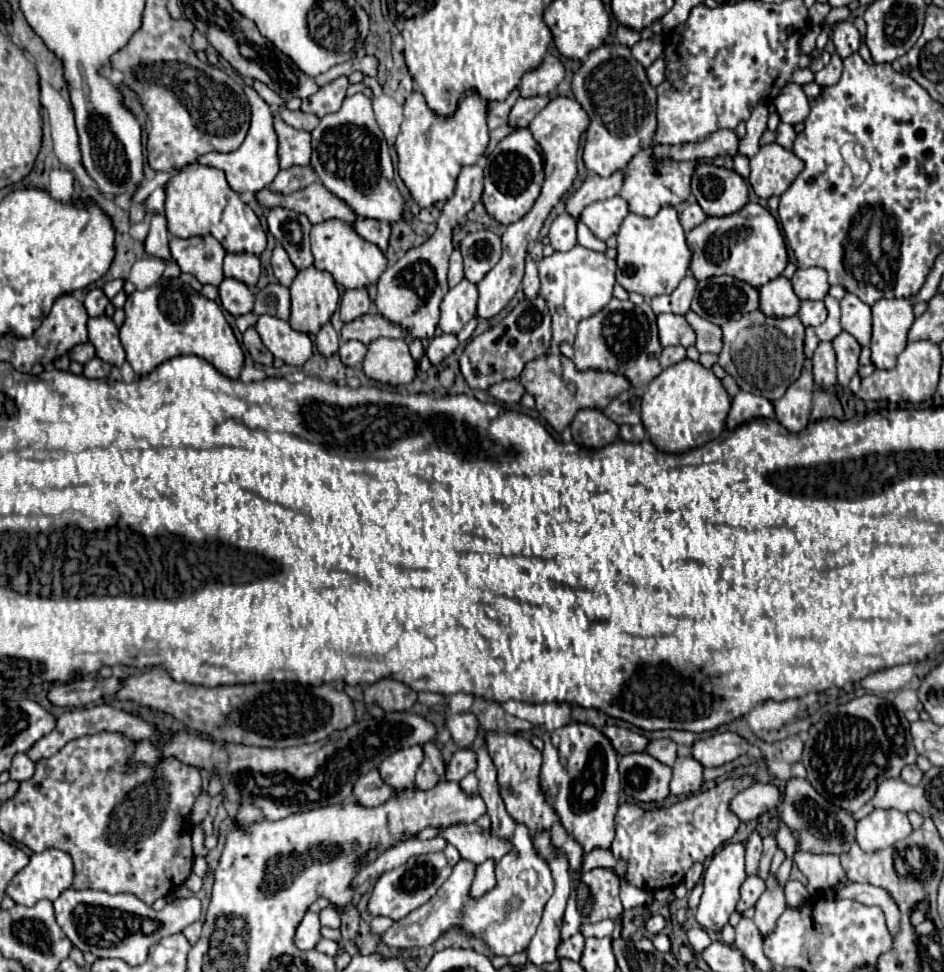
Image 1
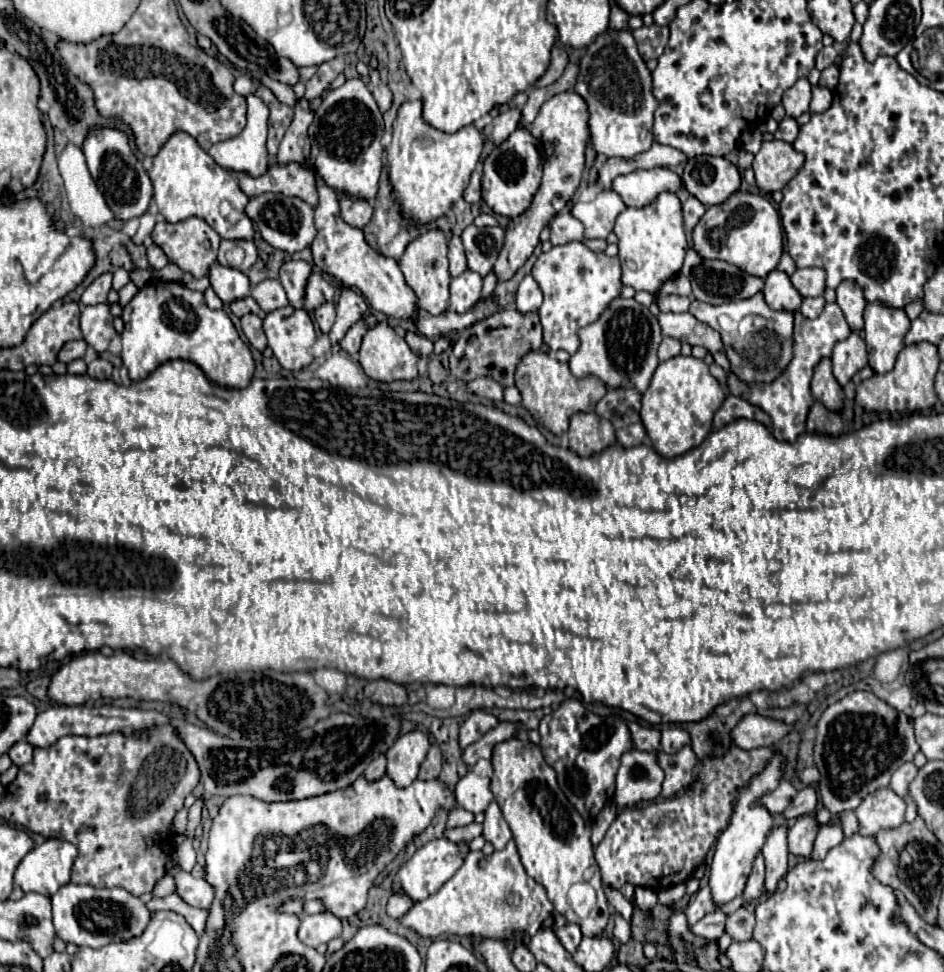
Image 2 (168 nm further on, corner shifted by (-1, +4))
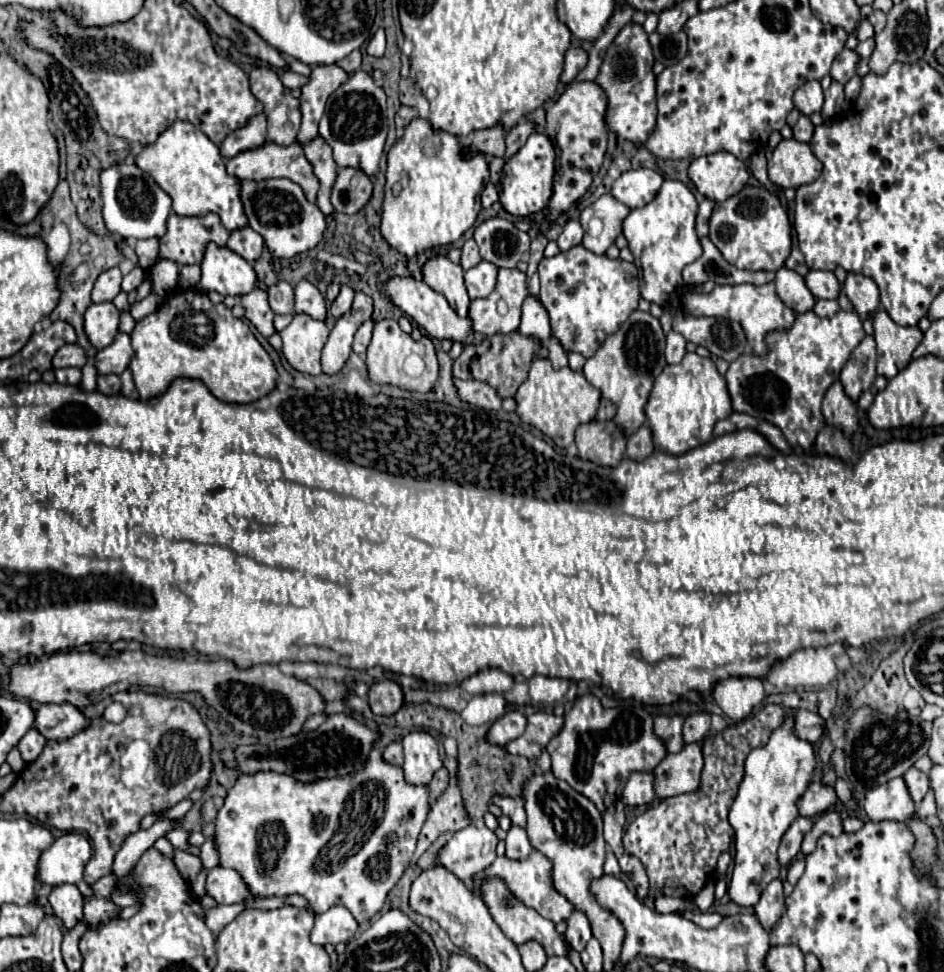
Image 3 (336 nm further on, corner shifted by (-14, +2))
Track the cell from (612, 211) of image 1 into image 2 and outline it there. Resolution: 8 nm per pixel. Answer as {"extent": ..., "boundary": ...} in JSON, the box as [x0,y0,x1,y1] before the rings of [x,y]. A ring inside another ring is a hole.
{"extent":[570,190,626,238],"boundary":[[[610,190],[600,192],[590,202],[576,202],[570,212],[584,224],[586,238],[606,238],[624,208],[626,204],[622,202],[622,198],[614,190]]]}

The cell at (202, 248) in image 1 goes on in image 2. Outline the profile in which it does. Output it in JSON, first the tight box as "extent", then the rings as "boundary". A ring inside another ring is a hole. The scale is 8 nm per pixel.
{"extent":[150,218,220,278],"boundary":[[[190,218],[182,220],[178,224],[170,222],[158,222],[156,228],[152,230],[150,238],[166,252],[168,260],[178,264],[184,272],[190,272],[196,278],[208,276],[210,266],[216,262],[218,256],[218,246],[220,246],[220,236],[216,230],[212,230],[202,218]]]}

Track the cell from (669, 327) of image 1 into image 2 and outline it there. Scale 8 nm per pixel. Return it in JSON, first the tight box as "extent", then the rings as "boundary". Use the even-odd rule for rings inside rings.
{"extent":[658,312,722,354],"boundary":[[[662,312],[658,316],[664,336],[672,336],[680,342],[688,342],[690,346],[704,346],[710,354],[722,350],[722,340],[716,330],[708,324],[696,320],[690,312],[676,314],[676,312]]]}

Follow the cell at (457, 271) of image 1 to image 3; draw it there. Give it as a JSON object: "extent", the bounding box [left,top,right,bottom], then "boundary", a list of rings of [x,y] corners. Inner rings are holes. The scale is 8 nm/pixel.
{"extent":[461,240,481,270],"boundary":[[[465,240],[463,248],[461,248],[461,266],[463,270],[469,270],[473,266],[477,266],[481,262],[481,256],[479,256],[479,248],[475,244],[475,240]]]}

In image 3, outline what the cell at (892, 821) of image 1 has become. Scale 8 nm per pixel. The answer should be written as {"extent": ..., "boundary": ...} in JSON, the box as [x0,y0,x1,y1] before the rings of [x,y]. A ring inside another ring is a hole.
{"extent":[863,776,915,822],"boundary":[[[899,776],[867,790],[863,808],[873,822],[909,820],[911,814],[915,812],[915,802],[911,802],[907,784]]]}

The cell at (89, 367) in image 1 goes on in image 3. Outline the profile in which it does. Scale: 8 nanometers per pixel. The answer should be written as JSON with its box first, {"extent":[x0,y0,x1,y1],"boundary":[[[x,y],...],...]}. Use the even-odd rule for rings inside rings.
{"extent":[97,374,121,396],"boundary":[[[107,374],[107,376],[99,376],[97,378],[97,390],[101,394],[107,394],[107,396],[115,396],[121,392],[121,380],[117,374]]]}

